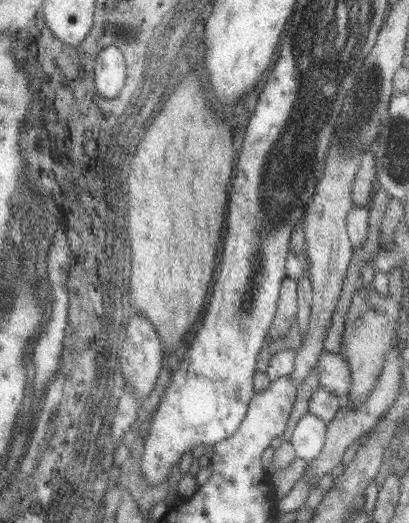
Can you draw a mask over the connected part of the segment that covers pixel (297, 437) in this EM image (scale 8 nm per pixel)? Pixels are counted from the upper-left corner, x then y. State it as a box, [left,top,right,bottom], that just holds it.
[290,413,326,463]

